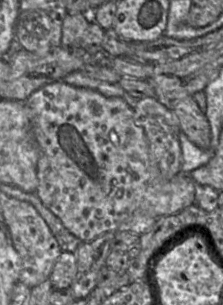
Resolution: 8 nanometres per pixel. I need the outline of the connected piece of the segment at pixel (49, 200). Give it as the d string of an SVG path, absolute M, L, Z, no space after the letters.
M53 82L33 92L25 103L29 110L33 133L39 147L37 165L38 186L35 194L39 197L43 205L60 219L63 226L81 242L90 242L107 232L116 231L136 211L145 212L150 216L159 218L180 212L196 203L198 185L188 173L180 172L171 179L165 179L156 164L151 161L144 129L136 122L133 108L121 98L106 97L92 89L74 87L64 82Z

